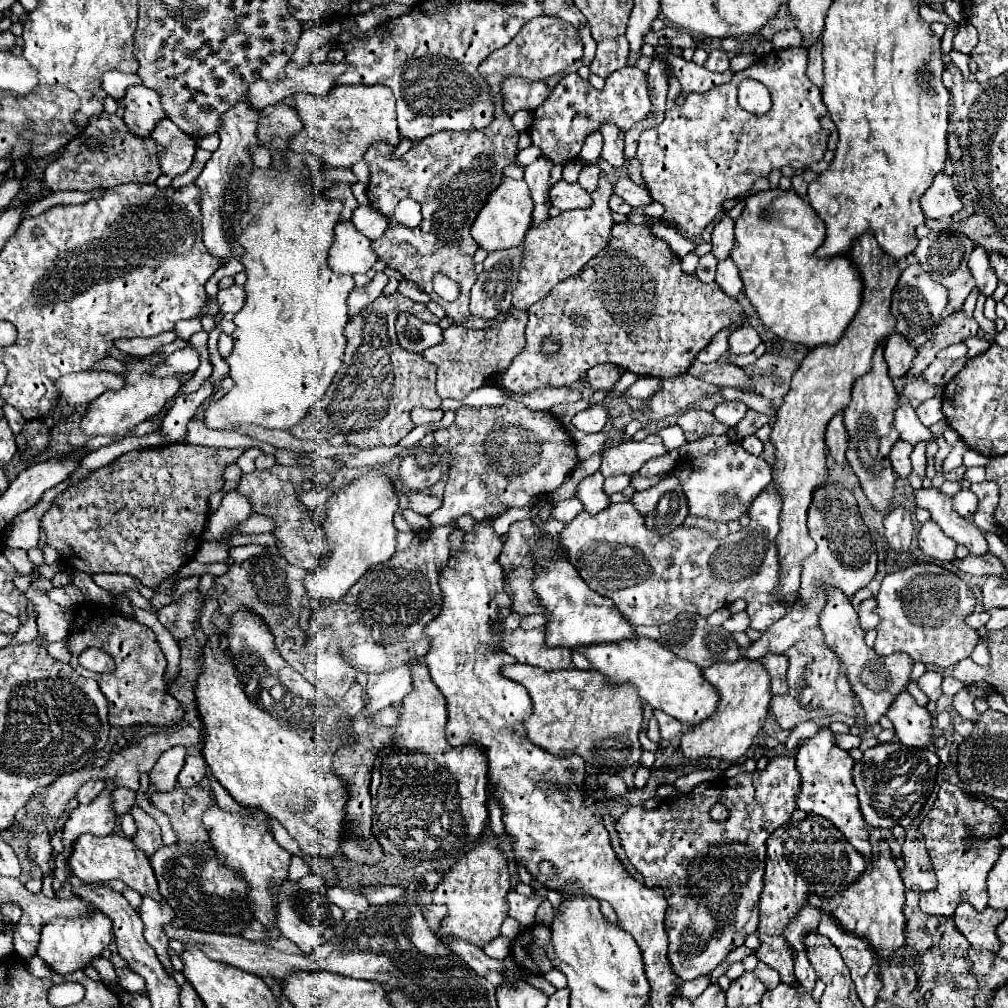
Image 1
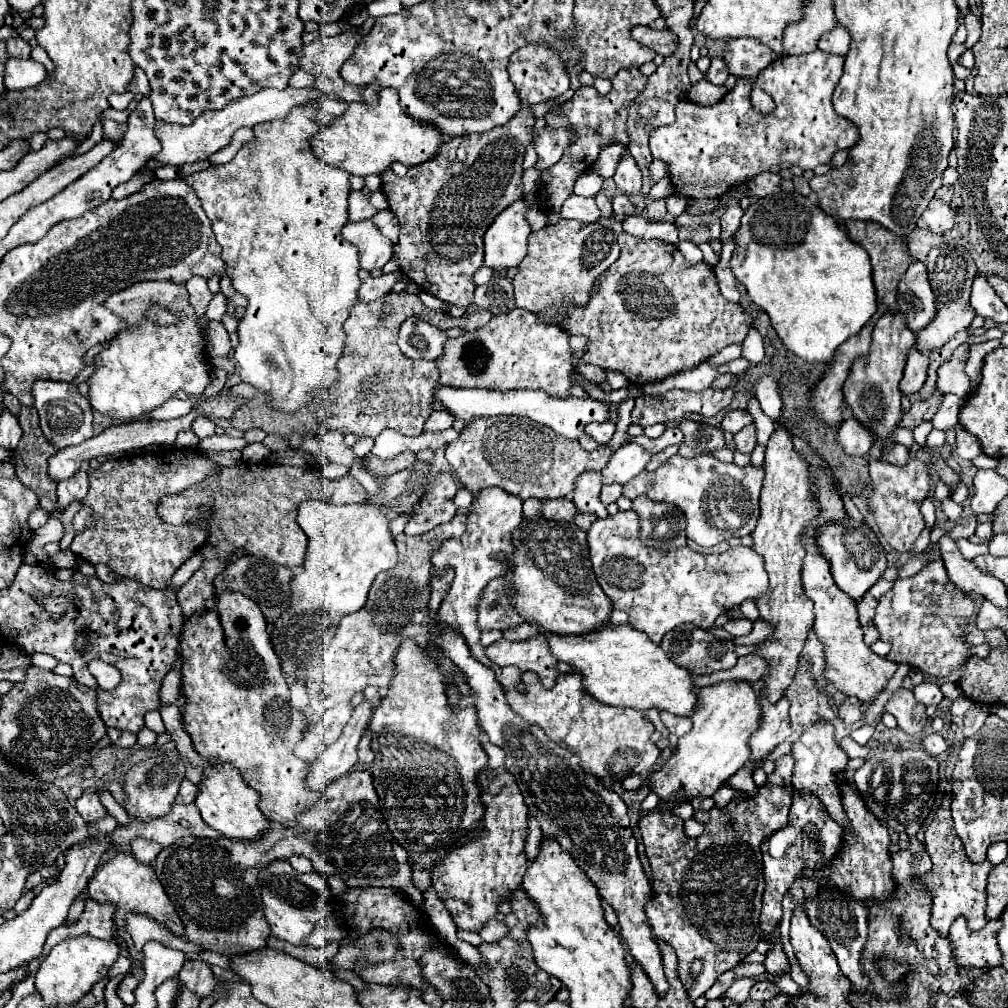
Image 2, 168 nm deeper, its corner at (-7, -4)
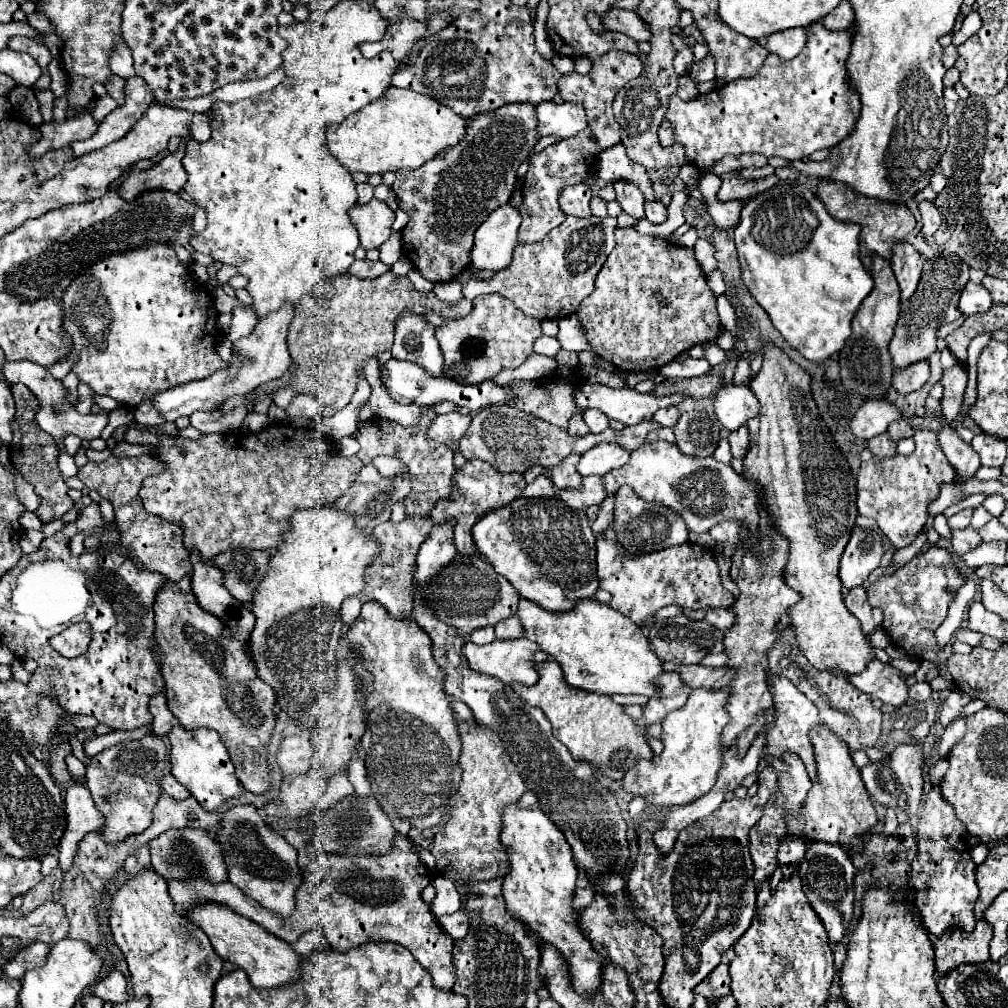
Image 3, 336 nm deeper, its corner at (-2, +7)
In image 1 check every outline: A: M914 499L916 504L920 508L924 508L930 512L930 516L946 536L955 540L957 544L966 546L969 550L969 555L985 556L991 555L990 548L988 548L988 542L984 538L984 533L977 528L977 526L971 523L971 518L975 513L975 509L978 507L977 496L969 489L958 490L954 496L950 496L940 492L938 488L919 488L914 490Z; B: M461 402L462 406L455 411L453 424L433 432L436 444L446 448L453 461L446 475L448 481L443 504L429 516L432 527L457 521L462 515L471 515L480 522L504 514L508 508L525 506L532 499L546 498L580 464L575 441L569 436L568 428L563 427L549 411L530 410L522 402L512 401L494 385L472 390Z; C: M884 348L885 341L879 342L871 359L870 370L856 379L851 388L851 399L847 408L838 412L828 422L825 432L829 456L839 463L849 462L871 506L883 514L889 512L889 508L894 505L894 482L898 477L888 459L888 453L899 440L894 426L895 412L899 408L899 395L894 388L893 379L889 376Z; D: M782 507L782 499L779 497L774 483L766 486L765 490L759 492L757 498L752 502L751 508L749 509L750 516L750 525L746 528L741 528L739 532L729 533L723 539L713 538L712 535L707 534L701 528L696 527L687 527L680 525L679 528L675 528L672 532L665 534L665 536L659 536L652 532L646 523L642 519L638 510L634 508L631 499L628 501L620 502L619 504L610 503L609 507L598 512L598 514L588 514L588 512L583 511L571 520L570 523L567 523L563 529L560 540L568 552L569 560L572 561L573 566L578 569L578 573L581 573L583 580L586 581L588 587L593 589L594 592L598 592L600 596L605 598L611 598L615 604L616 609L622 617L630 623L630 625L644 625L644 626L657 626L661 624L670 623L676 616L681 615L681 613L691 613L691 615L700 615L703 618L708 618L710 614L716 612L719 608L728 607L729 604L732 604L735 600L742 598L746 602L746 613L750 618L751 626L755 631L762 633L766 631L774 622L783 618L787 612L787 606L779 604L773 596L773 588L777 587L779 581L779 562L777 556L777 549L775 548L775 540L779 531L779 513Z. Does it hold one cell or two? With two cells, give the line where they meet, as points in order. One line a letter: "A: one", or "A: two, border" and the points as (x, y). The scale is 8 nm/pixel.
A: two, border (951, 496), (952, 506), (969, 520)
B: two, border (511, 399), (499, 405), (482, 405), (479, 407), (462, 405)
C: two, border (843, 412), (843, 426), (848, 435), (847, 450), (844, 455), (846, 460)
D: one

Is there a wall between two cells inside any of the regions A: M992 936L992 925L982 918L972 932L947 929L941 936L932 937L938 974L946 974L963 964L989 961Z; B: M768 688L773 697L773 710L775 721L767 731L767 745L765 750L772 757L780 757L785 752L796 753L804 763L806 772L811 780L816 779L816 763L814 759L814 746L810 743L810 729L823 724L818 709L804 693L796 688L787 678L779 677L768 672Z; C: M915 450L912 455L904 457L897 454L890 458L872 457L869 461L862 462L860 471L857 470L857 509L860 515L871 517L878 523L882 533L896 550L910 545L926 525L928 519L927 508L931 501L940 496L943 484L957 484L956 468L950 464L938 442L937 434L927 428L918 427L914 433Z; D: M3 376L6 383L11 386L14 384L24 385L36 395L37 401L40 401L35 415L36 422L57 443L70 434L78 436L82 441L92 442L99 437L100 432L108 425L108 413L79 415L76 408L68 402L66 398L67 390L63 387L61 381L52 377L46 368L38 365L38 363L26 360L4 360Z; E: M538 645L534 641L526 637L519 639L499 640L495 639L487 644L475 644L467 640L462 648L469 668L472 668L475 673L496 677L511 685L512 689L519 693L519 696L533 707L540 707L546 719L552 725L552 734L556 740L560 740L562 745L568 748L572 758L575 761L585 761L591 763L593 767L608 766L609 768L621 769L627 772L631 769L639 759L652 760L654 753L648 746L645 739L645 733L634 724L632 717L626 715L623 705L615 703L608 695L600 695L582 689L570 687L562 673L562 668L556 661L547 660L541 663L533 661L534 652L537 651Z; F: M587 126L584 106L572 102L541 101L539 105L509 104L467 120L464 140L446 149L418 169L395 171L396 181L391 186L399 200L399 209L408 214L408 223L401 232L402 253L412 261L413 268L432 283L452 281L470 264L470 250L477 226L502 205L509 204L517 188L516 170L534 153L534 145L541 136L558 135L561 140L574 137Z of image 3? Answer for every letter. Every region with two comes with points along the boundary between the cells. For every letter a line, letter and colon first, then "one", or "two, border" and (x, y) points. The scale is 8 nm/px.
A: one
B: one
C: one
D: one
E: two, border (535, 663), (534, 668), (538, 677), (533, 684), (526, 685), (520, 682), (510, 684)
F: two, border (535, 106), (536, 132), (540, 136)

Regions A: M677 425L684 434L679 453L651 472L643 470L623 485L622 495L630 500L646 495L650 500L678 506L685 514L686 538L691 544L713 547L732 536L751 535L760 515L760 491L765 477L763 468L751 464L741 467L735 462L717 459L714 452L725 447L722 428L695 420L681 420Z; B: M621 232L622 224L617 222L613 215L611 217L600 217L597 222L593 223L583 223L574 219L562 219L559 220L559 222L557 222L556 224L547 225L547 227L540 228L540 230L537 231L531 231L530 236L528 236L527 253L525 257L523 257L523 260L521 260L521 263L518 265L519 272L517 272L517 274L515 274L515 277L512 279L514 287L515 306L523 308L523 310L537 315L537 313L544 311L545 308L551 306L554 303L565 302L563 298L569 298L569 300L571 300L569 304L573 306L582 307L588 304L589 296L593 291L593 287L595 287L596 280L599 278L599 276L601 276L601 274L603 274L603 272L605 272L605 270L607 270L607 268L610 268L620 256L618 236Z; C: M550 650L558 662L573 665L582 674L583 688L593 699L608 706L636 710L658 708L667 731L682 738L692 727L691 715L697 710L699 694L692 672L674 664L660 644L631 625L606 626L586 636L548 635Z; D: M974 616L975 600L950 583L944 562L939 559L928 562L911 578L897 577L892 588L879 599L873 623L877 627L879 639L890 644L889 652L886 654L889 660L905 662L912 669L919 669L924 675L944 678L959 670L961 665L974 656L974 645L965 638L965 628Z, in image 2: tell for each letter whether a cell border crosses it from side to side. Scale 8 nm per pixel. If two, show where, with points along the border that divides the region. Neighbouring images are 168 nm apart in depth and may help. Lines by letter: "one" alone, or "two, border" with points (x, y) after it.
A: two, border (677, 453), (686, 457), (693, 457), (698, 453), (704, 452), (713, 453)
B: one
C: two, border (660, 711), (669, 711), (677, 715), (689, 717)
D: one

